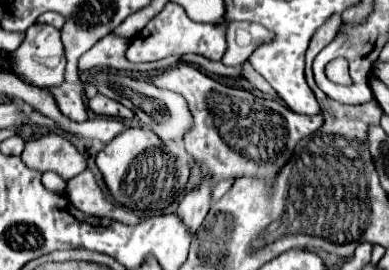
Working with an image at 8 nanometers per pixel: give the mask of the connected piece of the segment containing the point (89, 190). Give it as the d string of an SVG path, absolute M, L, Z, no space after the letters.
M85 169L83 173L67 181L67 197L77 209L95 217L111 217L123 223L139 223L139 217L133 215L129 209L113 205L107 199L103 199L101 189L91 179L95 179L93 173Z

